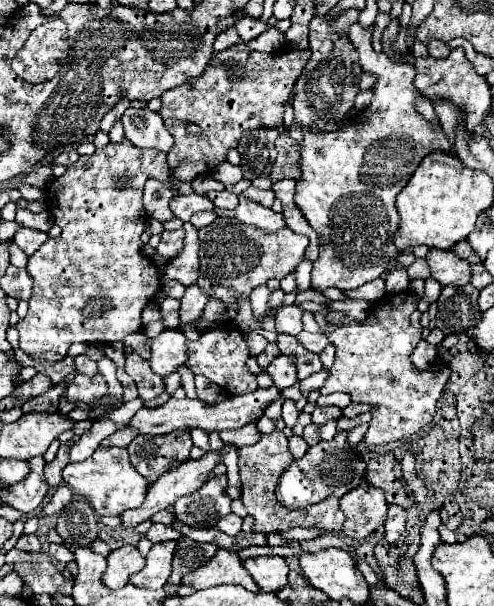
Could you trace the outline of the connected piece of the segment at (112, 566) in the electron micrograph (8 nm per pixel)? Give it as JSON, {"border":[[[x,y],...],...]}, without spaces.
{"border":[[[124,545],[110,553],[108,567],[102,575],[102,581],[110,589],[124,587],[128,583],[130,575],[138,573],[144,567],[144,563],[146,563],[144,557],[138,553],[138,549],[134,545]]]}

